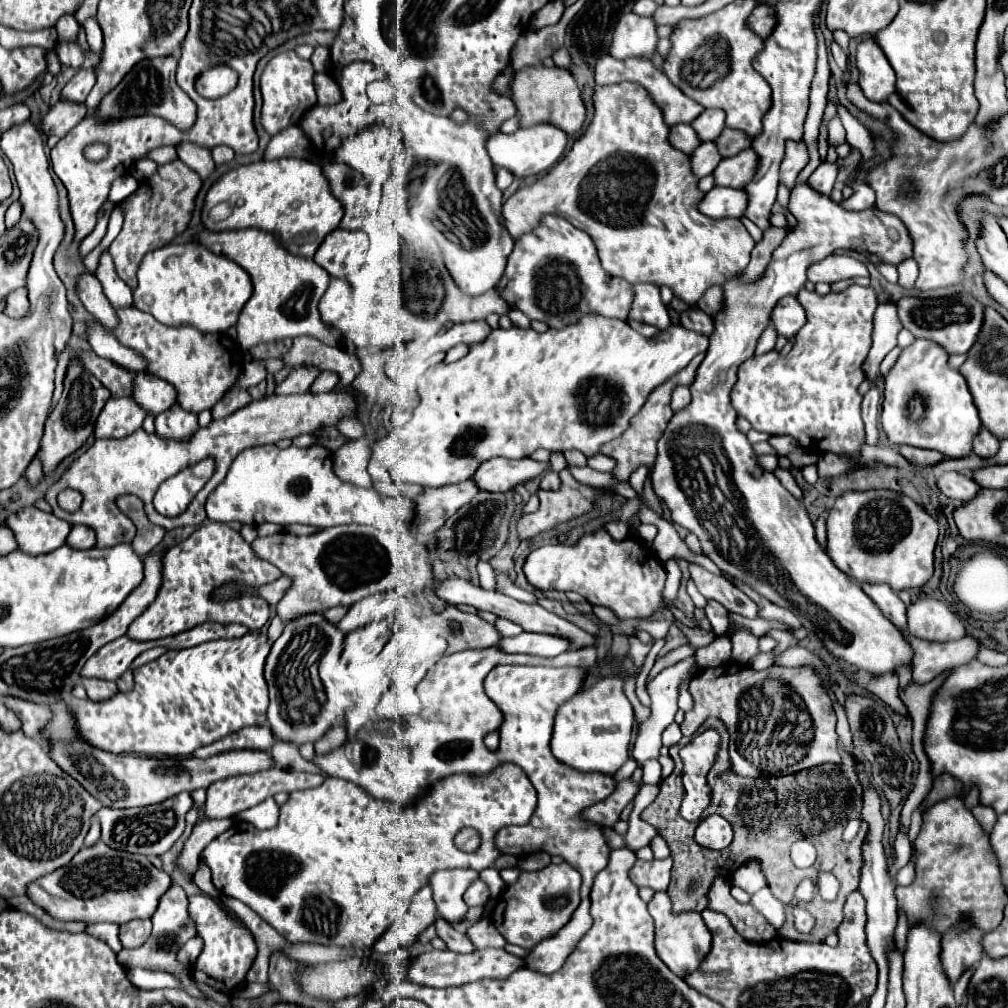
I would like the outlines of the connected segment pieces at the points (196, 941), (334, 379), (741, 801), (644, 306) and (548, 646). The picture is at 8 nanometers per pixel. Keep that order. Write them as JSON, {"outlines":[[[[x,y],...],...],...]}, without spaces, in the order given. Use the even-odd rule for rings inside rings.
{"outlines":[[[[200,937],[190,939],[190,941],[184,943],[184,947],[178,951],[178,961],[180,961],[182,965],[186,965],[186,967],[188,967],[188,963],[190,963],[190,967],[192,967],[192,965],[196,963],[198,955],[202,953],[202,947],[204,947],[204,941],[202,941]]],[[[322,371],[320,377],[316,377],[316,381],[312,383],[310,391],[312,393],[328,393],[334,389],[334,385],[338,383],[338,375],[330,373],[330,371]]],[[[711,718],[708,719],[705,730],[709,728],[714,728],[720,733],[722,743],[720,743],[720,751],[718,751],[718,761],[712,765],[712,769],[708,773],[712,797],[710,797],[708,809],[704,811],[704,817],[708,817],[712,813],[722,815],[734,829],[732,845],[726,847],[724,851],[712,851],[712,849],[700,847],[694,841],[696,823],[690,823],[680,815],[684,787],[682,787],[682,761],[678,757],[678,751],[686,745],[686,737],[682,737],[676,745],[670,747],[670,757],[676,763],[674,773],[670,777],[662,779],[658,797],[642,813],[642,819],[646,823],[650,823],[652,827],[656,827],[658,833],[664,837],[664,841],[670,847],[674,867],[672,867],[672,881],[668,887],[668,895],[674,903],[674,911],[676,913],[688,911],[688,909],[704,911],[708,905],[706,893],[708,893],[708,887],[712,885],[714,877],[726,875],[728,871],[732,873],[746,861],[762,863],[762,871],[766,875],[768,887],[780,901],[790,903],[792,909],[796,907],[794,891],[796,891],[798,883],[804,877],[816,879],[822,871],[828,871],[840,881],[838,897],[834,901],[824,901],[822,897],[816,897],[816,905],[798,903],[798,907],[802,907],[814,915],[814,919],[816,919],[814,929],[810,933],[796,935],[794,919],[786,919],[786,925],[778,931],[778,935],[782,935],[784,939],[792,939],[792,941],[796,937],[798,937],[798,941],[824,941],[842,923],[842,905],[844,905],[846,897],[852,891],[856,891],[856,887],[860,885],[858,883],[860,881],[860,863],[864,863],[864,859],[860,855],[860,843],[866,837],[868,825],[862,823],[856,839],[852,839],[850,843],[842,841],[844,825],[854,817],[862,821],[862,785],[856,777],[854,767],[840,763],[840,765],[820,765],[820,767],[806,769],[806,771],[800,771],[794,775],[784,775],[784,777],[766,777],[766,775],[762,775],[758,779],[740,777],[730,771],[726,725],[720,719]],[[798,839],[808,839],[818,851],[816,863],[808,869],[794,867],[794,863],[790,859],[790,845]]],[[[640,283],[634,285],[634,303],[630,309],[630,319],[636,319],[640,323],[648,323],[658,327],[660,331],[670,327],[670,317],[668,317],[668,309],[660,299],[660,291],[656,285],[650,283]]],[[[520,633],[510,639],[502,639],[498,645],[502,651],[512,651],[512,653],[530,653],[530,655],[544,655],[544,657],[554,657],[562,651],[570,649],[568,639],[560,635],[548,635],[548,633]]]]}

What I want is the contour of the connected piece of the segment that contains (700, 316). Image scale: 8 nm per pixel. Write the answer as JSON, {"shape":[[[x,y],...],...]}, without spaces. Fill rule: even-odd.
{"shape":[[[688,307],[686,311],[680,313],[680,325],[692,331],[700,331],[704,335],[710,335],[714,329],[712,317],[708,317],[704,311],[700,311],[698,307]]]}

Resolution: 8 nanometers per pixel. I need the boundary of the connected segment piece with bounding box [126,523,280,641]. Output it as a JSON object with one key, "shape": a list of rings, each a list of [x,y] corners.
{"shape":[[[204,523],[186,541],[168,549],[168,555],[164,557],[164,577],[160,593],[156,601],[140,617],[134,619],[126,635],[136,641],[162,639],[188,631],[206,621],[224,625],[240,623],[246,625],[250,631],[256,631],[270,617],[270,607],[264,599],[244,595],[240,599],[216,603],[210,599],[210,593],[226,581],[238,581],[258,587],[264,583],[272,583],[278,577],[280,571],[272,563],[258,559],[250,543],[246,543],[238,531],[234,531],[226,523]]]}

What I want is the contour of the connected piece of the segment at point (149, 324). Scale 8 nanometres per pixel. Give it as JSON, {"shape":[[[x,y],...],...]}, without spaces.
{"shape":[[[136,307],[116,309],[116,317],[118,325],[110,329],[110,333],[124,347],[144,357],[148,373],[170,381],[176,387],[176,401],[186,411],[200,413],[212,409],[232,389],[242,371],[242,351],[224,333],[204,333],[194,327],[168,327]]]}

